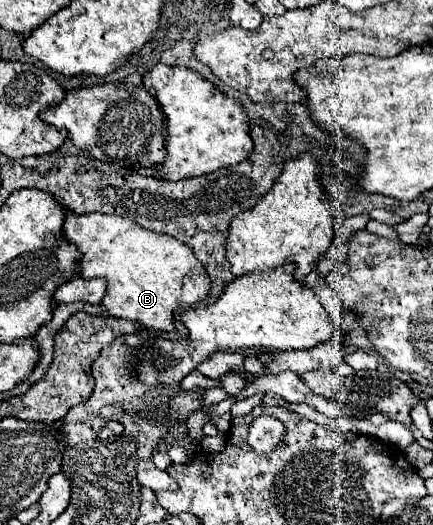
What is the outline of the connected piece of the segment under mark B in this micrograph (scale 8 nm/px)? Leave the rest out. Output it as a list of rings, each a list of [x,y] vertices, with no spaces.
[[[68,212],[66,222],[64,222],[64,234],[84,254],[78,266],[82,278],[106,278],[108,280],[108,290],[106,290],[102,304],[106,312],[114,318],[132,320],[144,328],[170,332],[174,330],[174,310],[176,308],[194,306],[210,294],[210,276],[206,274],[206,268],[194,256],[194,252],[186,244],[176,240],[174,236],[154,234],[122,216],[110,216],[110,214],[98,214],[98,212],[94,214]]]

